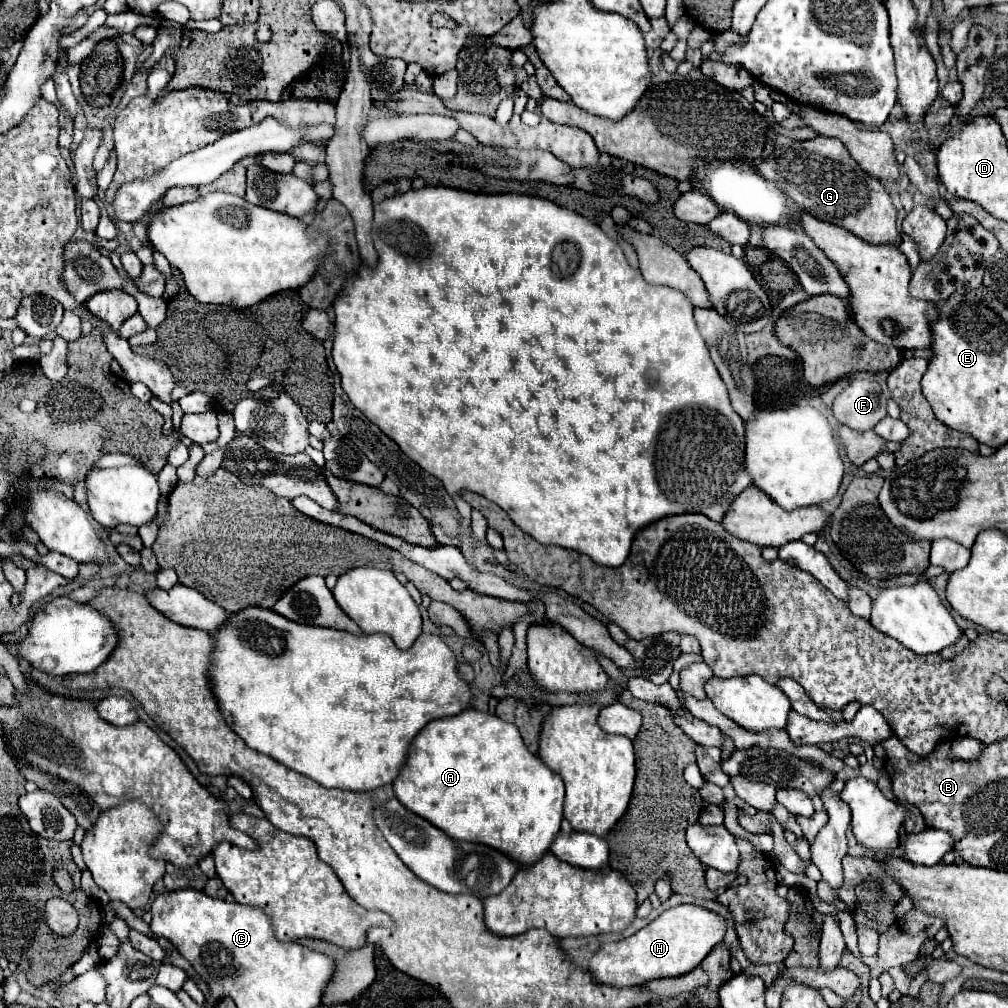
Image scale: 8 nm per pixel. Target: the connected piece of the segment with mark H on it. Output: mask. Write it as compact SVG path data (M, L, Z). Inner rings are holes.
M676 905L660 913L644 929L616 943L606 943L590 959L590 973L598 983L612 987L636 987L652 979L678 977L702 963L702 959L722 941L726 921L714 911L698 905Z

